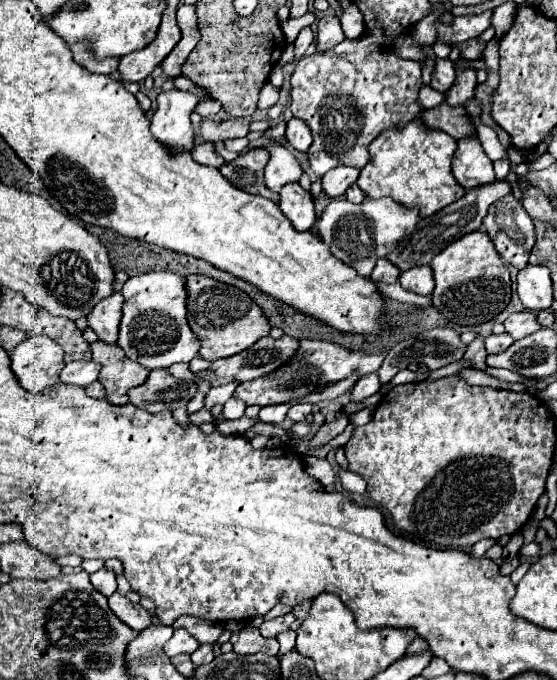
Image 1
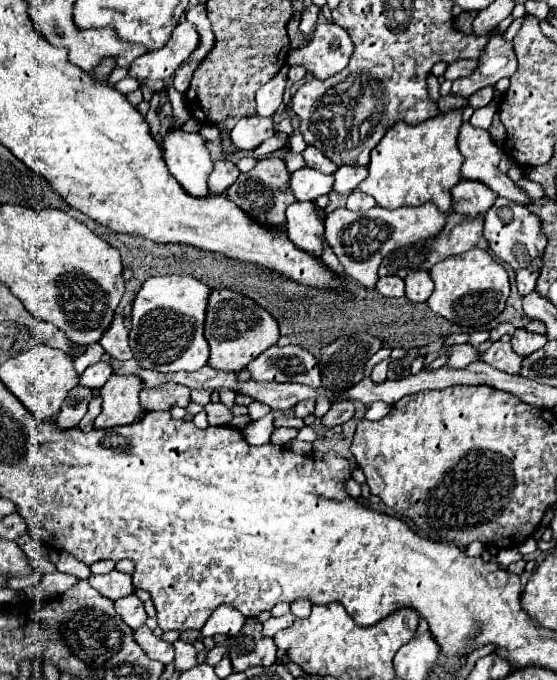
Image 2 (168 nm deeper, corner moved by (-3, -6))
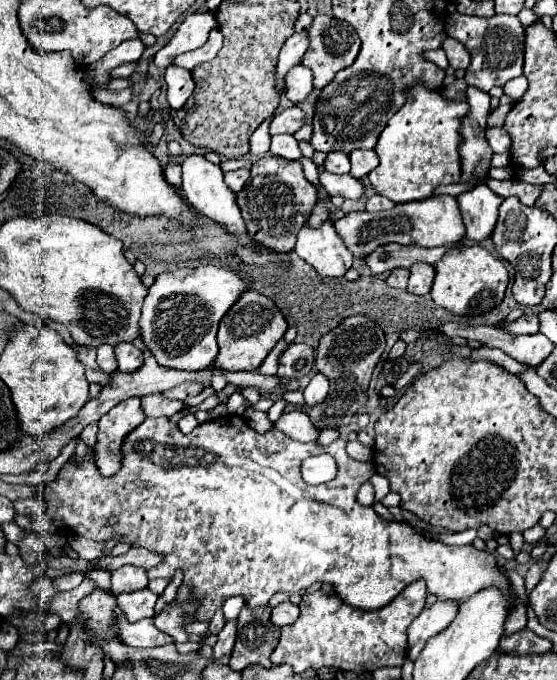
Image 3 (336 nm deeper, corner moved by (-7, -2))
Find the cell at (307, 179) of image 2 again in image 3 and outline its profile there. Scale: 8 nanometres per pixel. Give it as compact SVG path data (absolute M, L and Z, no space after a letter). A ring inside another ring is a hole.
M319 170L319 184L327 190L329 196L357 200L363 194L363 186L359 184L359 180L351 178L351 174L331 174L327 170Z

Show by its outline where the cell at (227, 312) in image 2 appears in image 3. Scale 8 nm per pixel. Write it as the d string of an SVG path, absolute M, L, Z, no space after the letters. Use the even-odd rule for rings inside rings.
M247 290L239 296L239 300L231 306L231 310L221 318L217 344L219 354L215 358L215 366L221 370L257 370L265 356L275 348L275 344L283 338L287 330L287 322L277 306L263 294L255 290Z

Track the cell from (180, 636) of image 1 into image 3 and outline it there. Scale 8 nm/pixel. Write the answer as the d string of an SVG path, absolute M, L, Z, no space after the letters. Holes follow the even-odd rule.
M115 608L115 618L119 618L119 638L127 646L137 646L137 648L153 648L153 646L165 646L173 644L173 638L169 634L163 634L161 630L155 628L153 618L139 620L135 624L127 622L119 608Z

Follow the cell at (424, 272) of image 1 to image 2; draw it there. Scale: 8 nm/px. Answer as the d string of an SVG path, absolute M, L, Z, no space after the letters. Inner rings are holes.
M415 270L405 278L405 296L413 302L425 302L433 292L433 280L426 270Z

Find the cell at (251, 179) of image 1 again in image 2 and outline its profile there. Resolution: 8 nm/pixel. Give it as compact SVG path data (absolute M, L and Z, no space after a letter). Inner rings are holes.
M263 158L255 164L253 170L239 174L237 182L227 190L227 198L235 202L251 220L265 228L279 230L285 226L285 210L289 204L297 202L289 184L289 170L281 158Z

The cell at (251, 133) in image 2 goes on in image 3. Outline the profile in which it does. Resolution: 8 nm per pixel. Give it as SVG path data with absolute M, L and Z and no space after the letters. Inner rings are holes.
M291 106L271 120L269 132L271 132L271 136L293 134L295 130L299 130L299 126L303 126L303 122L305 122L305 114L297 106Z

